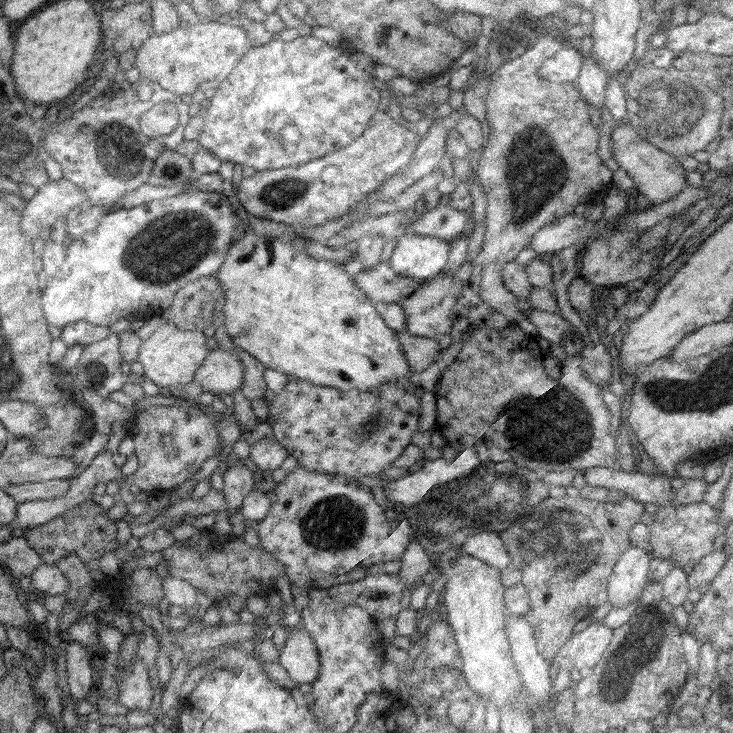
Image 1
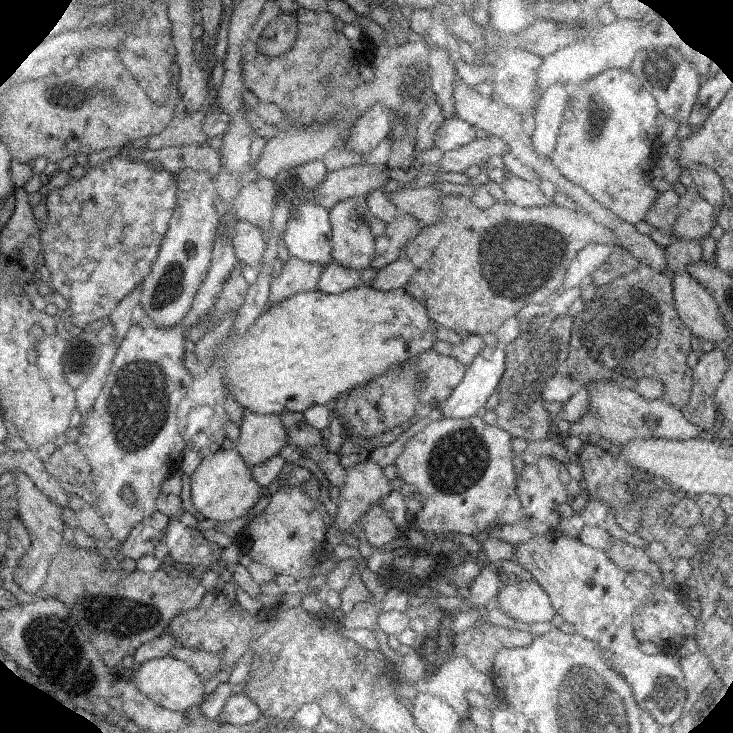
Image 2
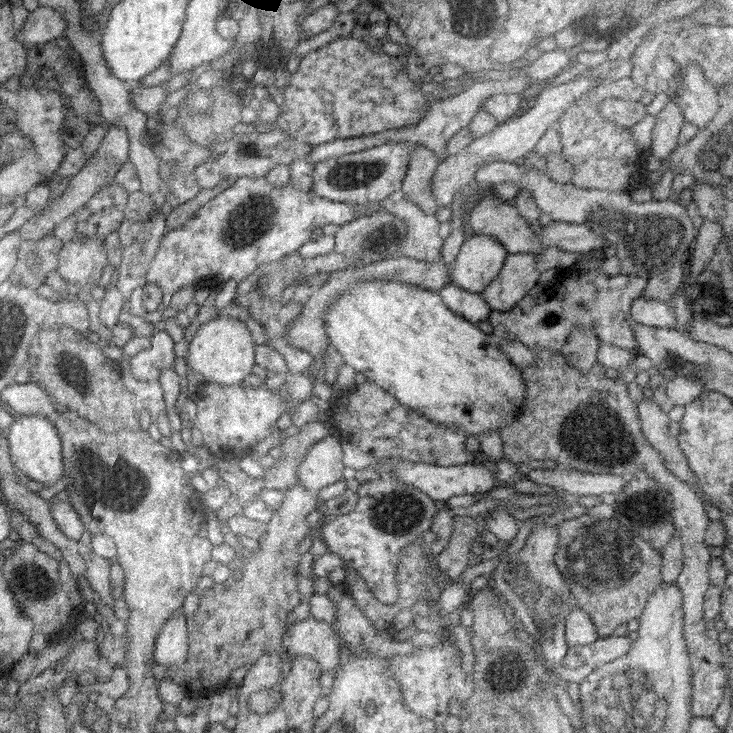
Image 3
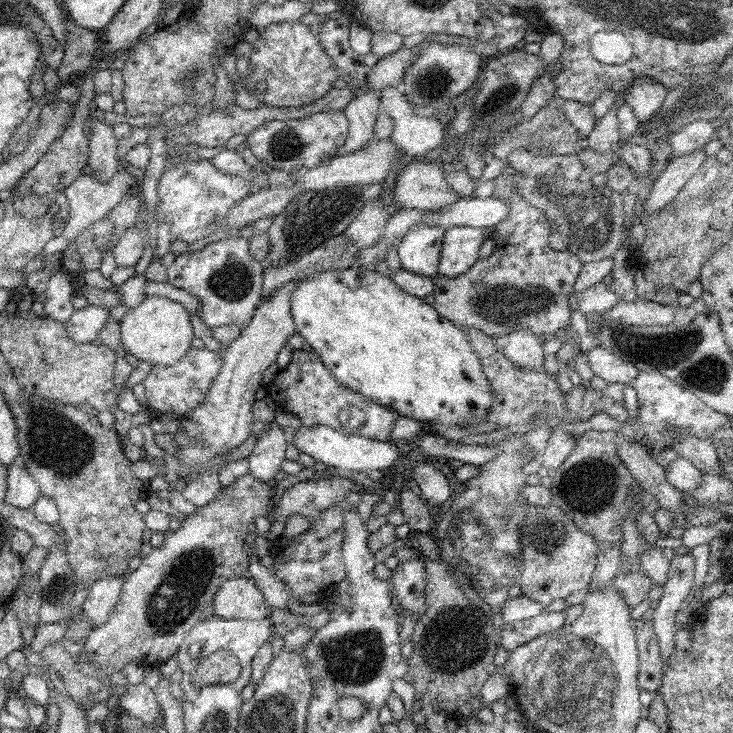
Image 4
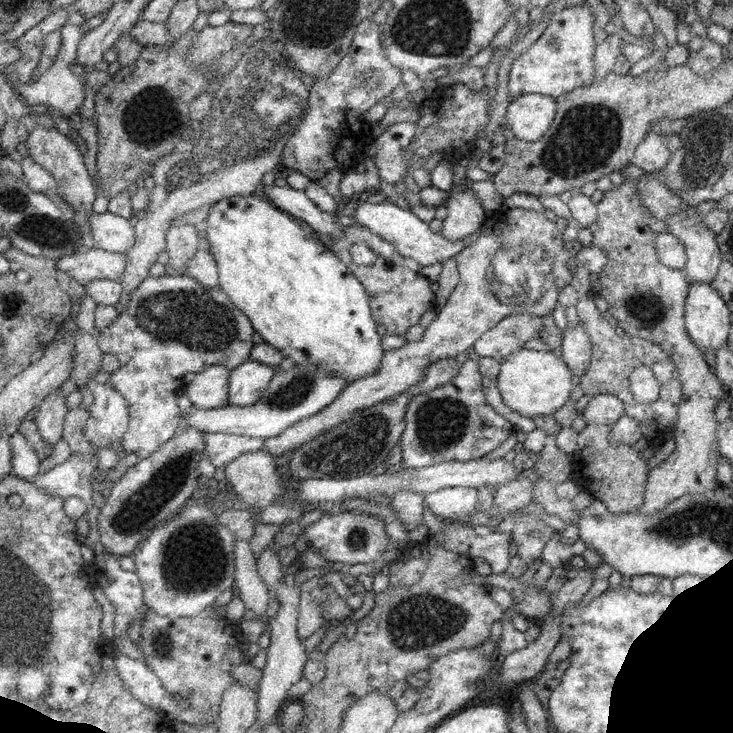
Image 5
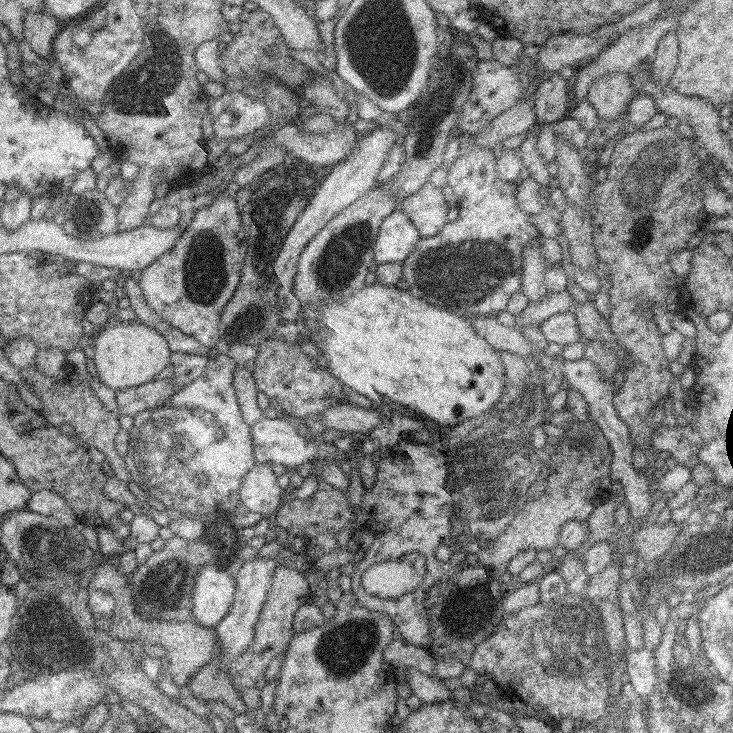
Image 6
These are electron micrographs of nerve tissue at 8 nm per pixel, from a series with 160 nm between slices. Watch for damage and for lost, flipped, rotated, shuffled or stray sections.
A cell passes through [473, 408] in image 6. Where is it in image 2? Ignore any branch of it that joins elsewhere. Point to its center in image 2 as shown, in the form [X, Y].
[309, 348]

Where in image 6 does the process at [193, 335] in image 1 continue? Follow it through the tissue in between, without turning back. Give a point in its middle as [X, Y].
[126, 355]

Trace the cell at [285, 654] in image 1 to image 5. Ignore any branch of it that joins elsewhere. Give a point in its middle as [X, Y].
[530, 115]

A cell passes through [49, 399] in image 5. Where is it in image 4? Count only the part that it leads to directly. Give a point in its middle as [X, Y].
[606, 137]

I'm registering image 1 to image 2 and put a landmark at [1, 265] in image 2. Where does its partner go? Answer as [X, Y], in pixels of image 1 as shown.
[190, 50]

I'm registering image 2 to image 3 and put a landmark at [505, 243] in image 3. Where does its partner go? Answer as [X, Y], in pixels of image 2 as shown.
[316, 208]

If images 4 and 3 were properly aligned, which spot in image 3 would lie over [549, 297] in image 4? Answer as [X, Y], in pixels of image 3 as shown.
[606, 321]

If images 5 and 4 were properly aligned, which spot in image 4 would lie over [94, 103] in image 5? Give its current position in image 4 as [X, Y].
[653, 484]

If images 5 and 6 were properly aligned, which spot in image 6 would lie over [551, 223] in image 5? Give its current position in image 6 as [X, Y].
[171, 504]

